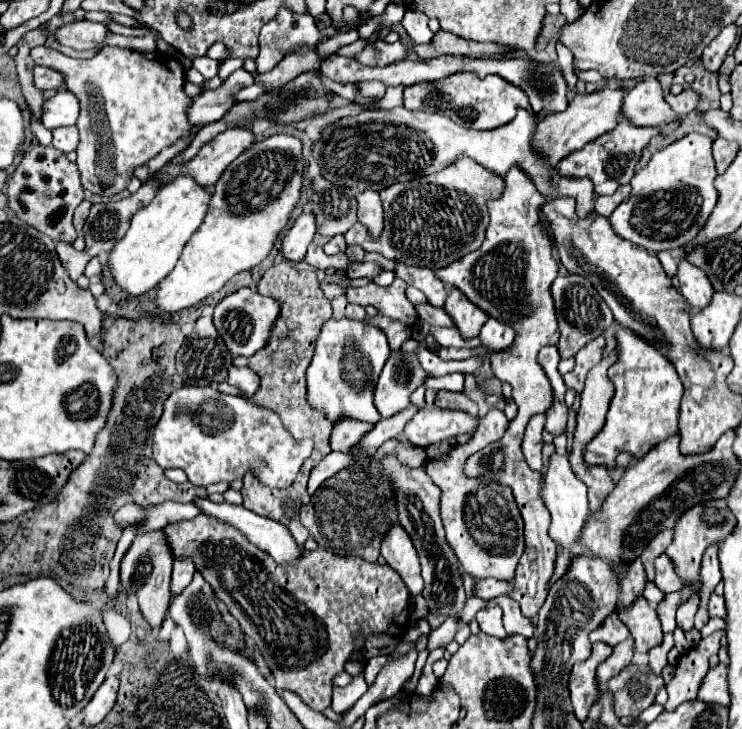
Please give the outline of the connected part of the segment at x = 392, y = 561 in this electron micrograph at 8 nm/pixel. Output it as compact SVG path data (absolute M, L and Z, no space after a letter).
M394 524L382 538L380 544L380 556L386 560L388 566L392 566L408 586L410 594L420 594L424 588L422 576L420 576L420 562L416 558L416 548L408 534L402 530L402 526Z

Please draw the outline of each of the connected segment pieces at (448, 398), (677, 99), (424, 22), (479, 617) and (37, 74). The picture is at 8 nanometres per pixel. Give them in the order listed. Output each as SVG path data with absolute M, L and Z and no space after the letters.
M440 390L434 404L436 404L438 408L444 408L444 410L464 410L464 412L470 414L470 416L476 416L476 414L478 414L476 402L470 400L470 398L468 398L466 394L462 394L462 392L446 392L446 390Z
M686 88L686 90L684 90L682 94L678 94L678 96L668 94L668 96L666 96L666 102L668 102L670 108L674 110L674 114L686 116L688 112L692 112L692 110L696 108L696 104L698 104L698 94L692 92L690 88Z
M406 10L404 18L402 18L402 26L406 28L412 42L416 42L416 44L426 44L434 36L428 28L428 16L420 14L420 12L414 12L414 10Z
M485 607L476 614L476 620L482 632L500 639L508 637L502 621L503 611L500 607Z
M34 66L34 86L38 90L58 90L62 86L60 74L56 70L48 70L44 66Z

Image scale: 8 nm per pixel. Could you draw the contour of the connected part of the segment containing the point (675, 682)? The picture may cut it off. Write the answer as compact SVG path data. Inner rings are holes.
M724 630L702 638L696 648L692 648L686 656L680 656L676 676L666 686L668 702L664 704L664 710L674 710L682 702L696 700L700 682L702 682L704 674L708 672L708 658L712 654L718 654L722 634L724 634Z

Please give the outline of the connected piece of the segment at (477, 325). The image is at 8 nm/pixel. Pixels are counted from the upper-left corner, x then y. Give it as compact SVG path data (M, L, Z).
M454 288L446 300L446 312L448 316L454 320L454 326L458 328L460 336L464 340L476 338L484 326L484 322L488 320L488 316L482 310L476 310L476 306L472 306L472 302L464 300L464 296Z

